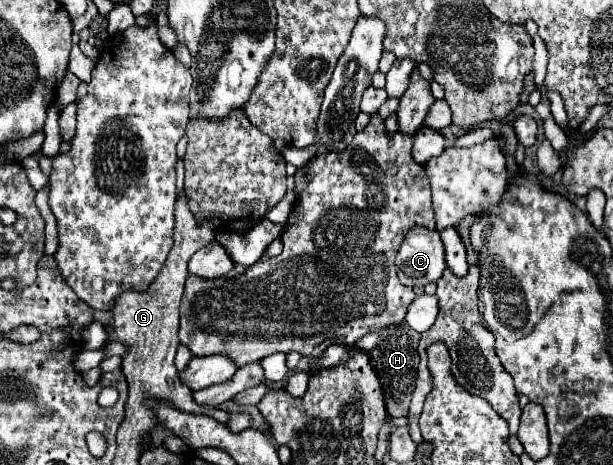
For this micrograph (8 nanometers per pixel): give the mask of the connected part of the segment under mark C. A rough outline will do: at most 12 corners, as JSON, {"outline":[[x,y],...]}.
{"outline":[[410,229],[396,253],[400,283],[424,287],[446,269],[438,231]]}

